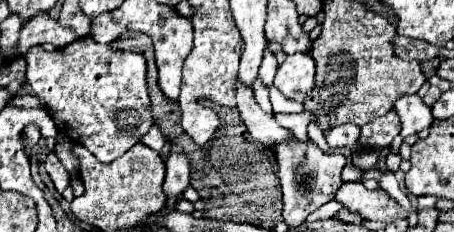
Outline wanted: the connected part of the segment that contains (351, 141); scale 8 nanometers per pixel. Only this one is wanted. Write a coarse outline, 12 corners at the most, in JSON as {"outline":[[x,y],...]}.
{"outline":[[343,124],[325,134],[331,148],[363,150],[360,127]]}

